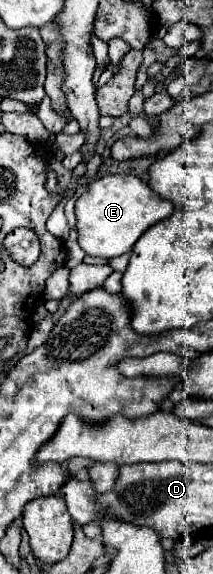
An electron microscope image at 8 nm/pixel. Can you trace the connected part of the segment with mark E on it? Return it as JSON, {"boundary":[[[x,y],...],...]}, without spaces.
{"boundary":[[[109,174],[89,184],[89,190],[75,202],[77,216],[77,242],[89,256],[115,258],[131,252],[139,236],[153,224],[169,218],[175,212],[171,200],[155,194],[149,184],[141,182],[133,174]]]}

